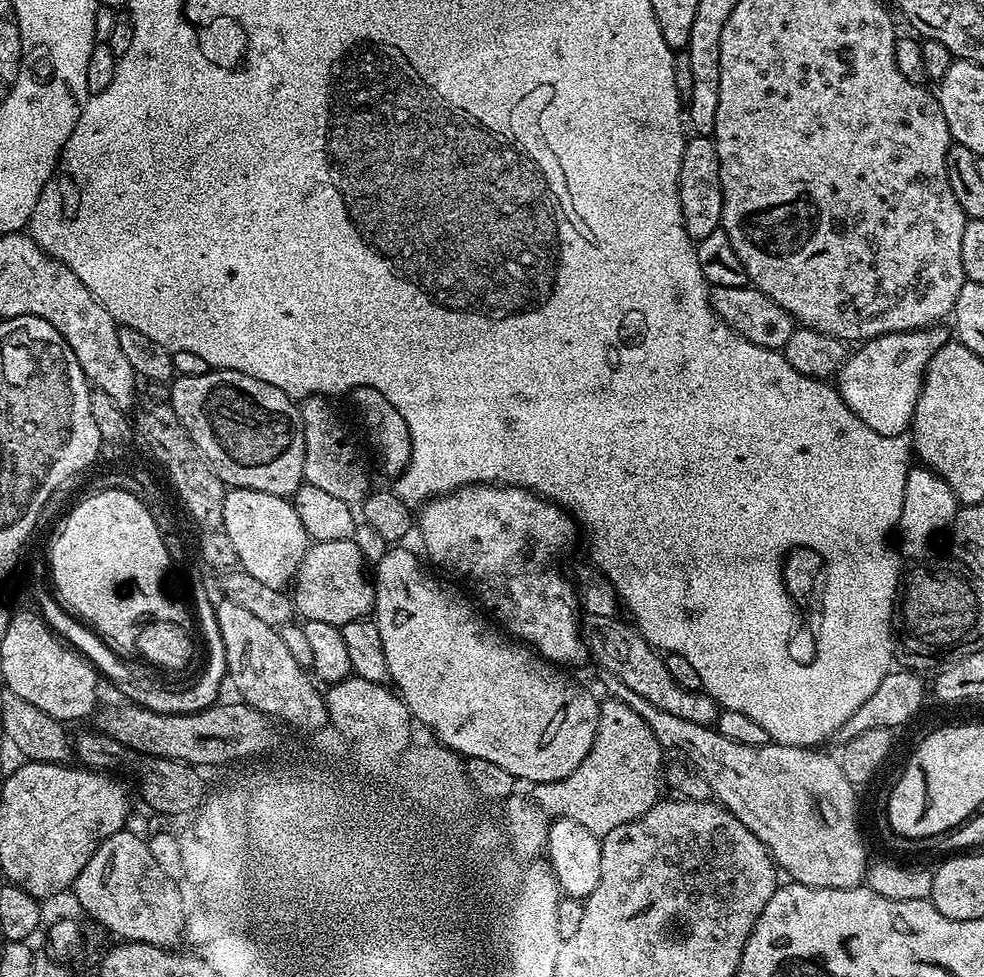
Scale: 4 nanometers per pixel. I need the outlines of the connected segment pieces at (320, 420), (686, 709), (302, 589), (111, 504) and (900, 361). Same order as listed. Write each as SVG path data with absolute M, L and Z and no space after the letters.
M307 396L299 405L300 421L304 431L304 483L327 490L334 498L356 506L370 491L368 468L360 457L360 448L344 429L338 413L332 409L333 401L327 396Z
M585 615L582 620L582 635L587 644L591 659L601 664L603 671L614 675L646 701L653 703L659 710L674 714L677 718L704 725L715 725L718 705L708 697L708 693L699 690L684 689L675 683L664 665L664 656L657 652L631 623L623 624L616 616Z
M354 541L309 543L290 588L292 606L304 620L330 622L342 626L346 622L365 619L375 609L376 590L371 579L364 577L366 561Z
M110 489L108 496L95 496L92 501L86 502L81 500L73 503L72 513L64 520L64 529L57 534L52 540L52 553L46 556L47 563L50 565L50 584L54 589L55 595L58 597L61 604L72 613L85 626L96 632L116 652L116 655L121 658L135 657L138 653L138 642L144 639L144 632L140 629L140 624L160 624L162 622L172 622L172 616L180 616L185 609L180 604L171 604L164 597L164 576L169 571L169 568L164 564L164 551L158 550L158 538L156 536L156 528L150 526L148 520L148 512L143 512L140 509L140 504L135 504L135 496L128 493L126 490Z
M929 326L919 328L913 332L891 332L876 336L873 340L865 340L859 345L856 353L849 355L841 366L838 379L834 387L839 392L842 402L870 426L870 430L878 430L878 434L887 436L902 436L911 429L912 419L914 418L914 406L918 406L918 394L924 385L924 371L934 358L934 354L943 344L949 343L950 336L943 332L943 327Z

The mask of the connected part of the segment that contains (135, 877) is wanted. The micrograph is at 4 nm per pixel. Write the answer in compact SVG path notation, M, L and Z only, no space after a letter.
M125 830L106 838L94 850L90 862L82 866L74 885L76 900L80 903L80 908L92 920L97 920L102 927L114 935L120 936L121 941L135 942L137 944L153 944L159 948L169 950L177 947L176 943L181 943L184 934L184 896L180 893L181 885L175 880L166 878L166 874L158 867L158 862L154 862L154 857L150 855L148 841L142 835L135 836L131 830Z

